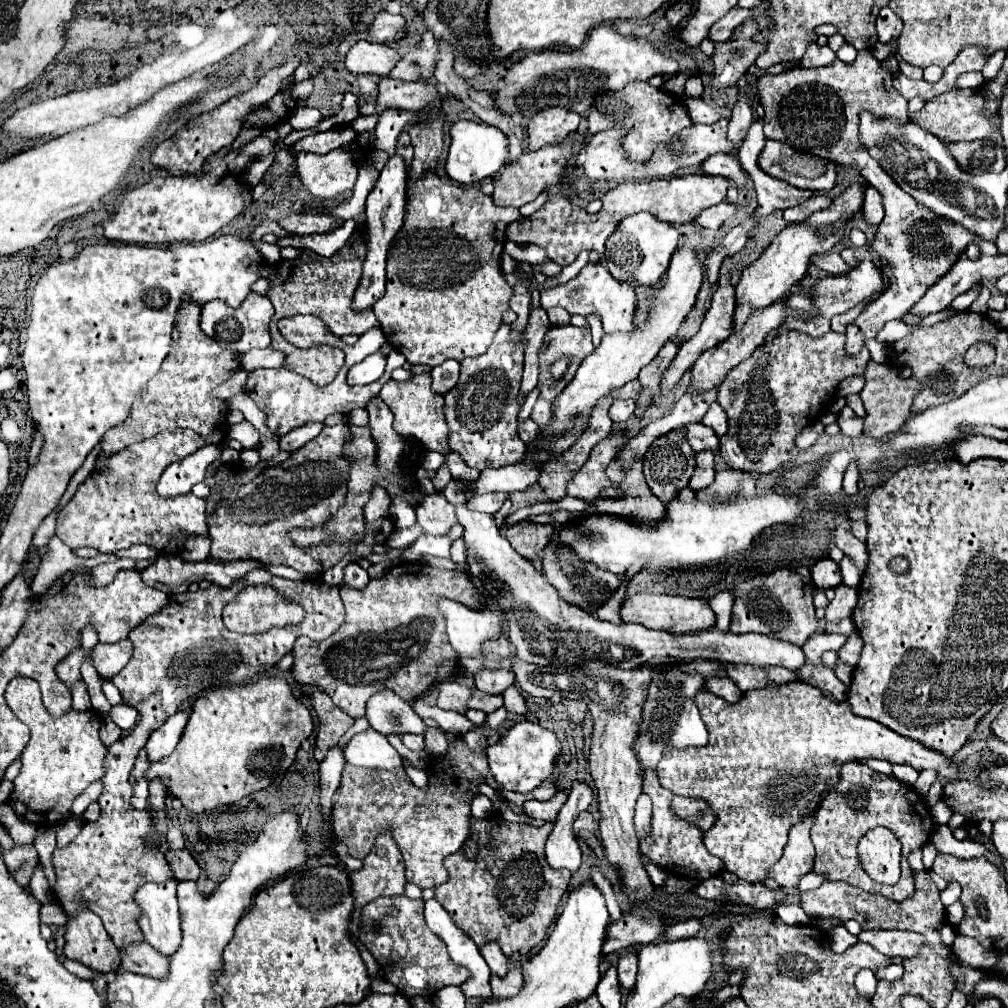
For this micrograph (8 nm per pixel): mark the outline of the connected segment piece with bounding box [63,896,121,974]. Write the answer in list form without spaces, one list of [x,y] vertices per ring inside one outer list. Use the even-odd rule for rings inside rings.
[[[77,896],[77,900],[81,902],[81,906],[67,918],[65,924],[67,942],[63,954],[93,968],[95,972],[105,974],[111,970],[119,970],[119,950],[105,932],[101,918],[89,910],[81,896]]]

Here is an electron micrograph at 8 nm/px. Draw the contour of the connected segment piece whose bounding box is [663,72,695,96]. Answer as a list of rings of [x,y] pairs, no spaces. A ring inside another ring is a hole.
[[[695,72],[677,74],[675,78],[671,78],[671,80],[667,80],[667,82],[663,84],[663,90],[671,92],[671,94],[677,94],[677,96],[683,96],[683,84],[685,84],[685,80],[687,80],[691,74],[695,74]]]

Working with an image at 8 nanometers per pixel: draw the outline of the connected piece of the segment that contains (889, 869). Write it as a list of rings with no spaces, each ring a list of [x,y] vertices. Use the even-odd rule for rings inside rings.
[[[887,828],[869,830],[859,842],[859,860],[869,876],[879,884],[897,884],[901,842]]]

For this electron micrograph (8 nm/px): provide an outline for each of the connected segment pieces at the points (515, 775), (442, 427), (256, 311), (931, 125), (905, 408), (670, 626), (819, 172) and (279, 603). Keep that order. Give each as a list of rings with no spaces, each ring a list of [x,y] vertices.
[[[533,722],[515,724],[507,736],[503,736],[497,744],[487,748],[489,770],[493,772],[495,782],[505,790],[513,790],[521,794],[531,792],[553,774],[559,754],[561,754],[561,742],[557,734]]]
[[[417,374],[407,382],[395,382],[389,380],[381,392],[379,398],[389,406],[389,410],[395,414],[393,428],[405,438],[417,438],[425,450],[437,450],[441,454],[449,454],[447,446],[447,422],[443,416],[443,396],[431,390],[431,374]]]
[[[253,292],[245,298],[245,302],[241,304],[239,310],[235,310],[219,300],[207,302],[201,310],[201,328],[209,338],[217,340],[225,350],[245,354],[253,348],[269,348],[271,346],[271,332],[269,332],[271,318],[273,318],[271,300]]]
[[[953,90],[953,92],[945,92],[933,100],[929,100],[923,110],[919,110],[917,114],[911,114],[911,120],[917,120],[919,126],[931,134],[935,134],[937,138],[946,141],[973,141],[973,140],[989,140],[1003,146],[1003,138],[999,132],[999,124],[997,122],[989,122],[983,116],[983,94],[981,90]]]
[[[873,360],[867,366],[865,372],[865,388],[861,390],[861,400],[865,404],[865,430],[863,434],[875,440],[881,440],[883,436],[887,436],[887,432],[895,432],[911,414],[911,404],[913,404],[913,396],[919,392],[919,384],[909,378],[909,380],[901,380],[899,372],[893,370],[887,364],[875,364]]]
[[[637,594],[623,600],[621,606],[623,622],[643,624],[653,630],[667,630],[671,634],[689,634],[699,630],[709,630],[715,626],[717,614],[711,610],[707,600],[701,598],[685,598],[685,596],[667,596],[667,594]]]
[[[767,140],[759,156],[759,166],[769,176],[785,180],[787,184],[801,190],[813,188],[827,192],[837,182],[837,164],[831,160],[795,152],[791,146],[773,140]]]
[[[247,586],[243,588],[223,610],[223,622],[229,630],[233,632],[265,632],[273,626],[289,626],[299,624],[304,618],[304,610],[289,600],[279,596],[273,588],[269,586]]]

